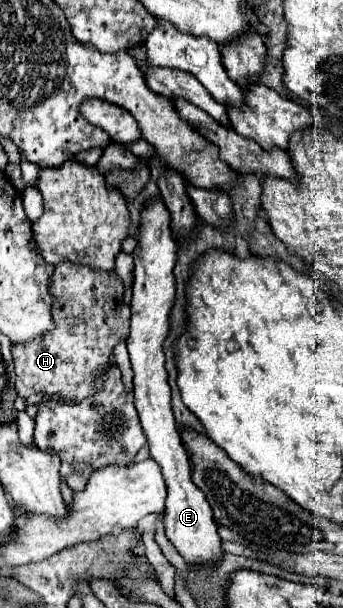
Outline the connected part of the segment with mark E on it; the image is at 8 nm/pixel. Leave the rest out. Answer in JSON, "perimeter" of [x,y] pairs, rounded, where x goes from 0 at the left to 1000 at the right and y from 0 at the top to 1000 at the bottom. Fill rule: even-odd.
{"perimeter":[[[443,331],[426,337],[414,347],[414,370],[408,370],[408,390],[402,390],[402,406],[385,416],[391,423],[391,485],[385,485],[385,521],[379,521],[379,551],[367,558],[379,594],[385,594],[385,610],[391,610],[391,666],[414,696],[414,706],[431,719],[437,732],[437,748],[443,755],[472,768],[472,781],[490,798],[490,817],[484,817],[484,850],[478,850],[478,867],[484,867],[484,883],[501,890],[501,896],[525,906],[542,926],[571,929],[571,926],[618,926],[647,916],[647,890],[630,873],[630,857],[618,850],[618,834],[606,831],[595,811],[560,794],[554,785],[554,758],[548,745],[525,725],[519,702],[507,696],[501,669],[496,669],[496,633],[490,633],[490,617],[478,607],[484,587],[478,587],[478,561],[490,554],[496,541],[496,508],[507,502],[513,488],[513,459],[507,459],[507,433],[513,433],[513,400],[501,396],[496,387],[496,350],[478,340],[478,334]]]}

